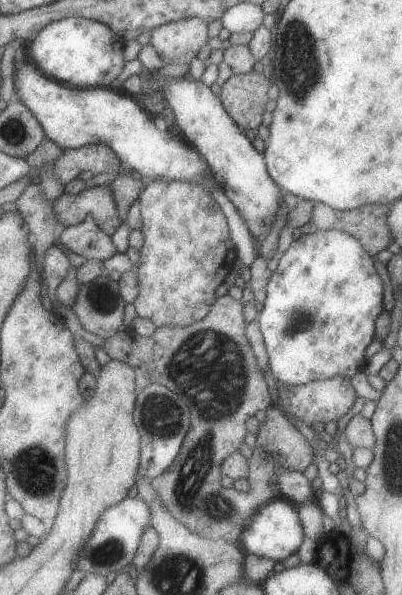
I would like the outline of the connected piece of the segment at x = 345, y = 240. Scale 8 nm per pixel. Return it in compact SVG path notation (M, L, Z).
M312 229L309 234L303 234L300 238L293 241L291 246L289 246L289 250L281 256L277 270L272 272L265 294L263 310L260 312L257 322L268 353L269 368L277 383L285 384L285 386L305 385L309 382L332 377L354 378L355 375L363 371L366 365L365 350L376 338L375 321L384 312L384 294L383 280L381 280L381 276L377 274L375 262L373 258L367 254L367 250L357 242L357 238L353 238L351 234L335 229Z

